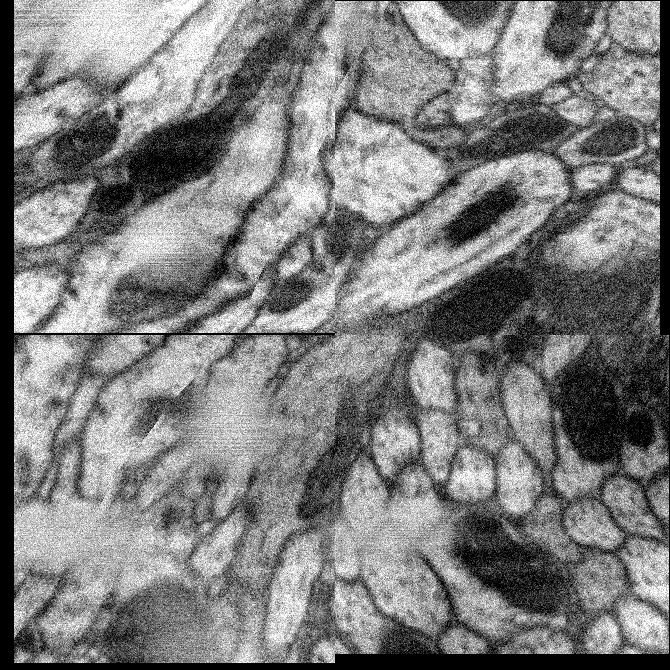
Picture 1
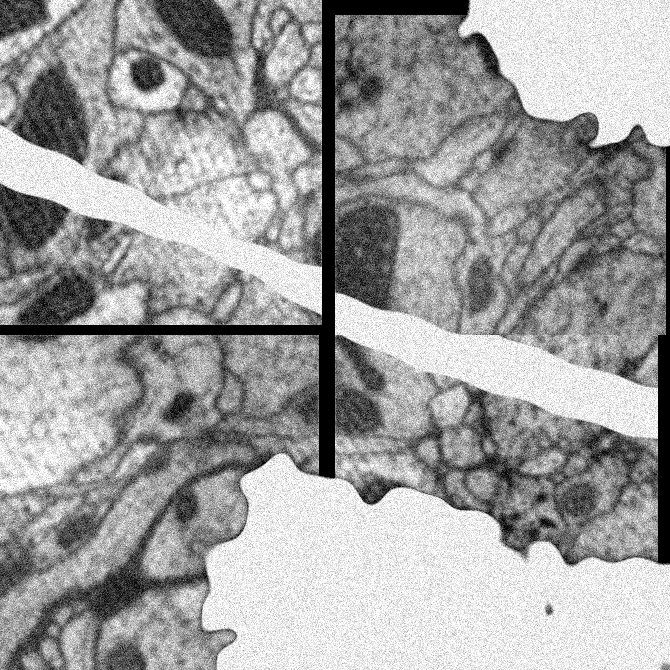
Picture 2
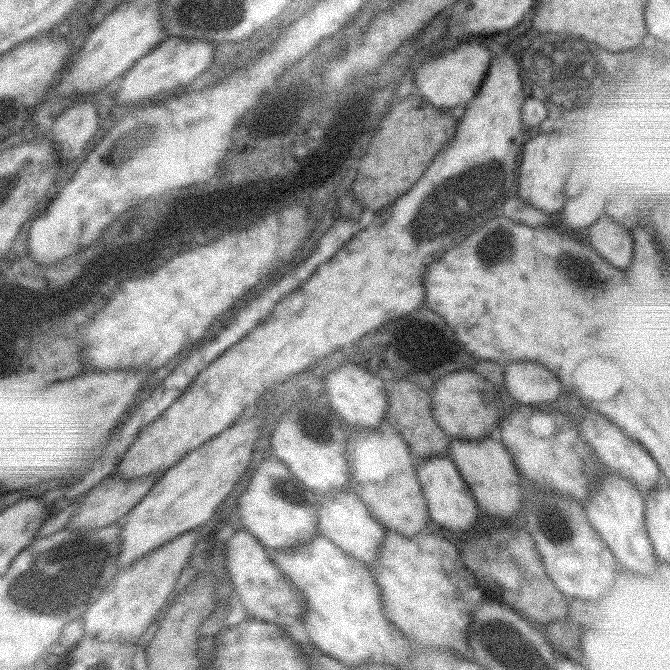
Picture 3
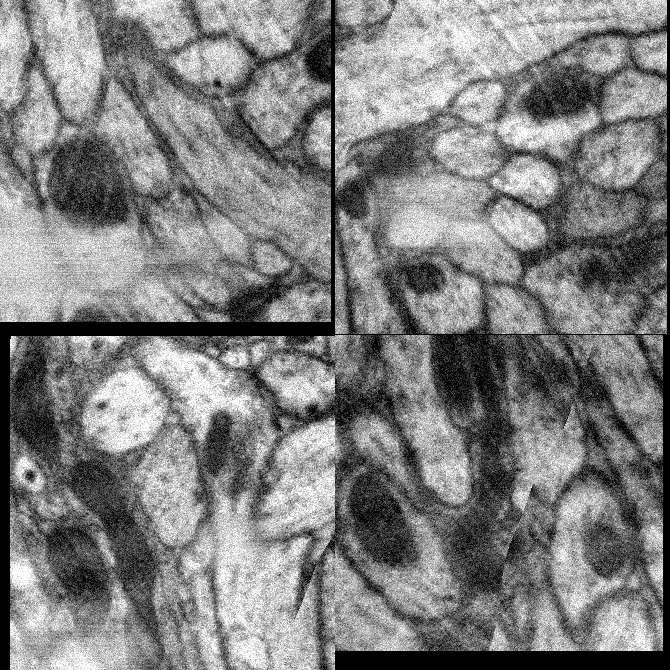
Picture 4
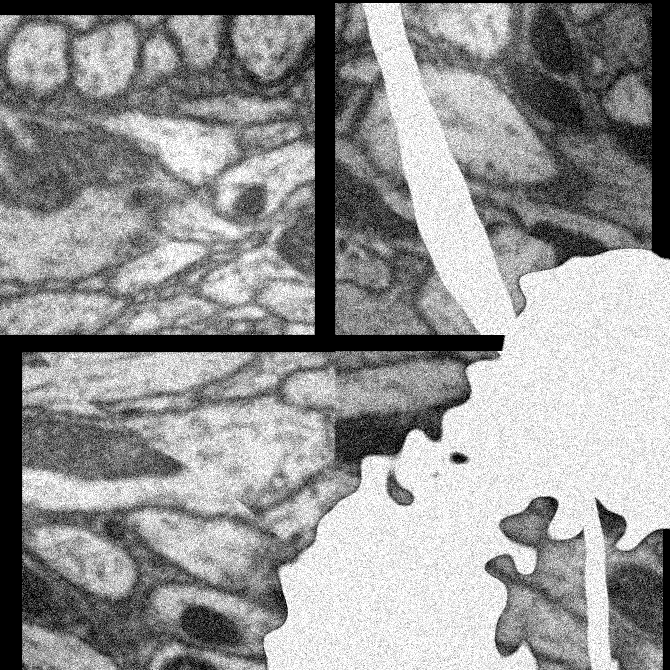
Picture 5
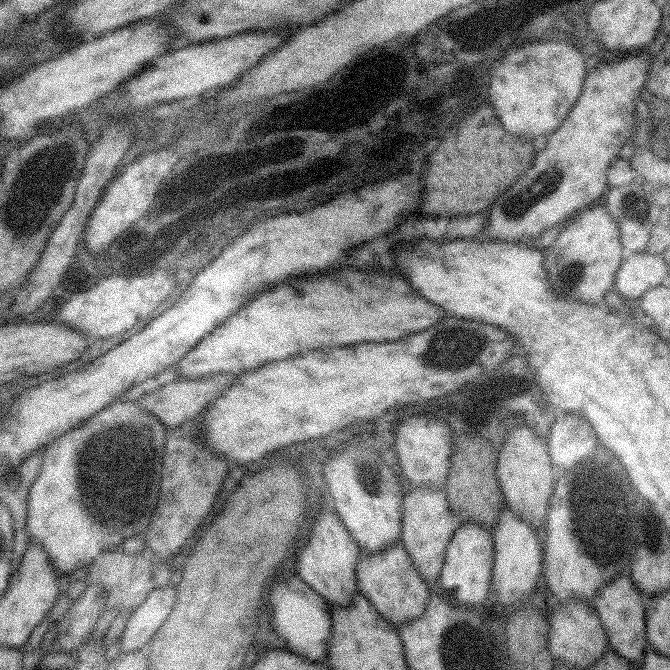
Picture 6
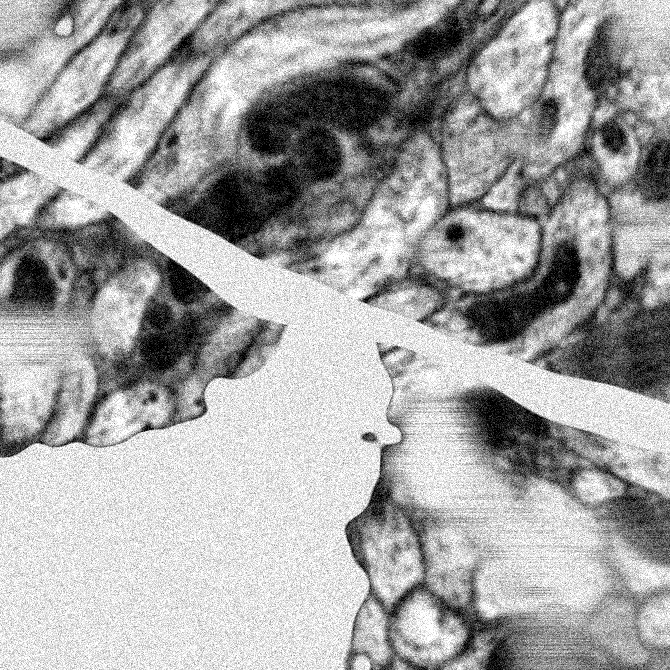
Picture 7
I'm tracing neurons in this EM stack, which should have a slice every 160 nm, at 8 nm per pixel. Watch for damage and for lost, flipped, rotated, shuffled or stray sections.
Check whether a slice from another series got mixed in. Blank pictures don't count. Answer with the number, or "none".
2

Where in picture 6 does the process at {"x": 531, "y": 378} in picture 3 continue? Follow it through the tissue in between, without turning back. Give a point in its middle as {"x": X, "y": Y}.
{"x": 569, "y": 441}

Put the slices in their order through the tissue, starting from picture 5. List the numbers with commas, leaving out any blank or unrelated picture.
5, 1, 7, 6, 4, 3

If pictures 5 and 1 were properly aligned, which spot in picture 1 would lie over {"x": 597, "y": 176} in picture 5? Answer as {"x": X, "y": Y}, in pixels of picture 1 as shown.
{"x": 388, "y": 314}

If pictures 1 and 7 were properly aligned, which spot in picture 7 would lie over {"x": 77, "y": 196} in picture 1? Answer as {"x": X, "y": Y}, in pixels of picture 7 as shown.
{"x": 132, "y": 307}

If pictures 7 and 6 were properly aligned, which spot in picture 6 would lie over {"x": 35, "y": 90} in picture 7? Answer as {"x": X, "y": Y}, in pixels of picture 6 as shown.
{"x": 34, "y": 16}

